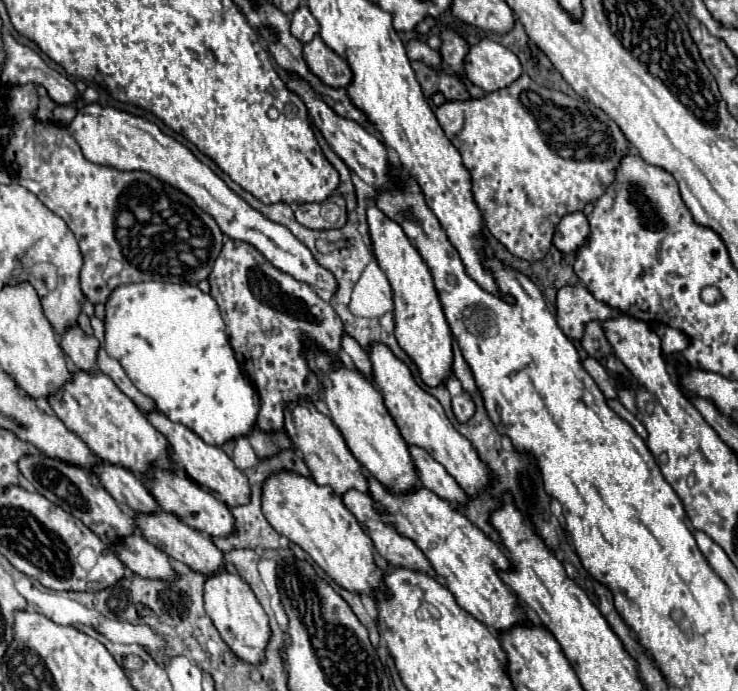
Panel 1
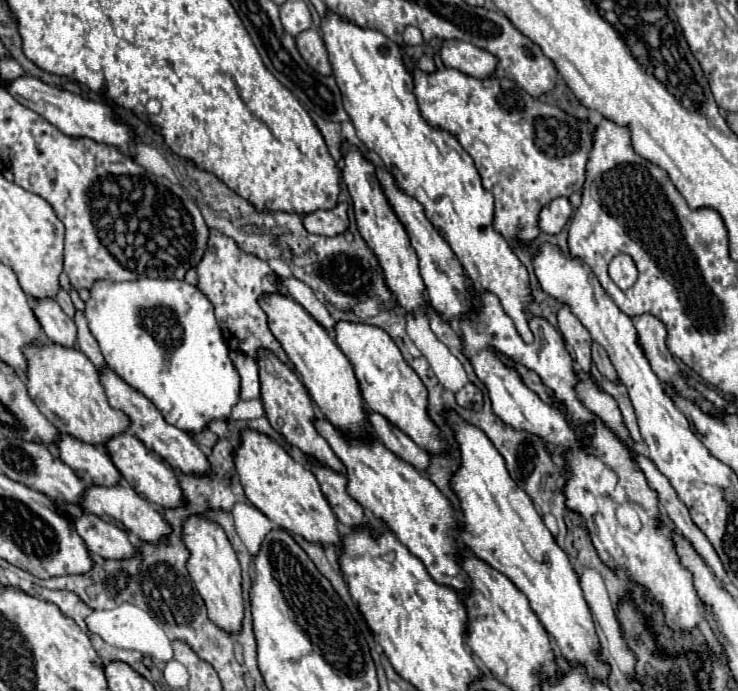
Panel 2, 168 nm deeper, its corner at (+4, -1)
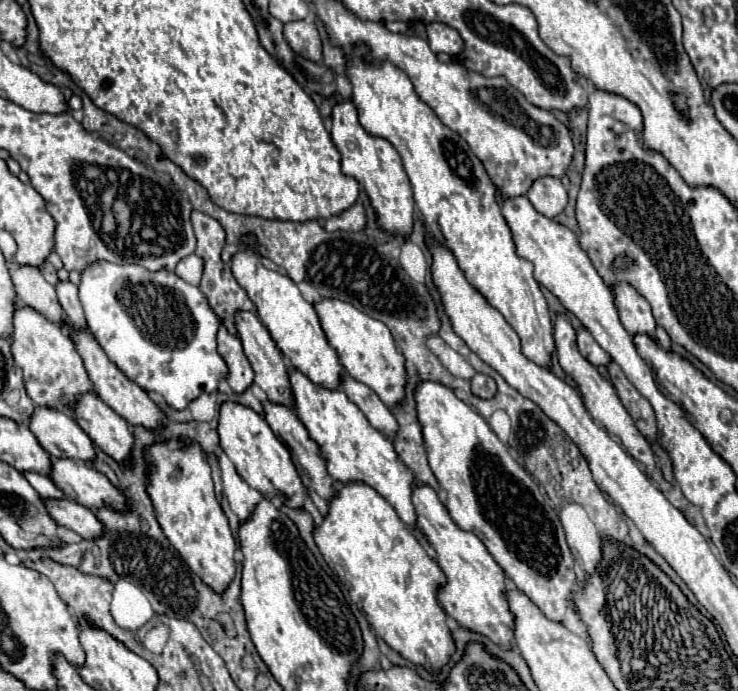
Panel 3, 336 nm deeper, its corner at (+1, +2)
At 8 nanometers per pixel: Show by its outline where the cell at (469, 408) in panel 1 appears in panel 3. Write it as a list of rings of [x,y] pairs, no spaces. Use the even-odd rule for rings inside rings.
[[[476,373],[470,383],[472,383],[472,393],[474,393],[476,397],[480,397],[480,399],[490,399],[490,397],[496,393],[496,383],[494,383],[494,379],[488,377],[488,375]]]

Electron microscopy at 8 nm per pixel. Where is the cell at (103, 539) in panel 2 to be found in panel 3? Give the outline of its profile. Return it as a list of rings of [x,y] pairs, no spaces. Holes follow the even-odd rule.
[[[48,499],[46,505],[48,505],[54,521],[58,521],[58,525],[76,531],[82,539],[92,541],[92,539],[100,539],[104,535],[102,521],[88,507],[78,505],[76,501],[70,501],[70,499],[64,499],[64,501]]]

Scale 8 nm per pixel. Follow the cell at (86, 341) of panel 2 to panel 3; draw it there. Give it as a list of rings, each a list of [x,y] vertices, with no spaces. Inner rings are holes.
[[[66,281],[66,283],[58,283],[58,285],[56,285],[56,293],[58,293],[58,301],[60,301],[60,305],[62,305],[64,311],[66,311],[68,321],[74,325],[76,331],[84,331],[88,325],[86,325],[84,311],[82,311],[80,299],[78,299],[78,287],[72,285],[70,281]]]

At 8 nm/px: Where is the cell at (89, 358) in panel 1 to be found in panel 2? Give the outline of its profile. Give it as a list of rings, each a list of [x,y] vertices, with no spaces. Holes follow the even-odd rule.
[[[31,298],[35,318],[41,324],[43,334],[61,346],[75,346],[77,328],[73,320],[61,310],[61,306],[53,298]]]

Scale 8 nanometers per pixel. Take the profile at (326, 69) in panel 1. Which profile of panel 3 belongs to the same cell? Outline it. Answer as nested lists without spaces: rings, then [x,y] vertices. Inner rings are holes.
[[[292,21],[284,25],[284,35],[290,47],[310,61],[322,61],[322,41],[312,21]]]

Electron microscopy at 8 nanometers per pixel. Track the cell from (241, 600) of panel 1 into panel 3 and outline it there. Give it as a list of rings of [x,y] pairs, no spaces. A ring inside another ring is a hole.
[[[168,443],[152,445],[146,453],[148,461],[154,465],[150,471],[148,493],[156,509],[158,523],[166,533],[168,541],[176,547],[188,567],[216,593],[224,593],[236,575],[234,551],[236,541],[232,537],[228,519],[216,501],[214,483],[210,477],[210,467],[196,443],[170,449]]]

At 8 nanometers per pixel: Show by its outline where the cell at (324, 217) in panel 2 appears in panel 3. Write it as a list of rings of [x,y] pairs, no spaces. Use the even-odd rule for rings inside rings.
[[[354,203],[350,209],[346,209],[342,215],[334,215],[324,221],[326,231],[358,231],[364,229],[366,217],[362,203]]]

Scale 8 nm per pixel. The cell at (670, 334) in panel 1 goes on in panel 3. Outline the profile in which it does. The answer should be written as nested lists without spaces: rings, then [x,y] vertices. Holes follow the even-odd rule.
[[[618,283],[614,289],[614,301],[618,305],[624,329],[634,335],[648,335],[656,341],[656,321],[650,303],[630,285]]]

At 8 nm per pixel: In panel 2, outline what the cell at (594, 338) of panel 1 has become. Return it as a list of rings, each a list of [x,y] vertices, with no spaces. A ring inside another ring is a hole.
[[[593,344],[593,364],[599,368],[599,372],[603,374],[603,378],[607,378],[609,382],[619,382],[617,380],[619,376],[615,372],[615,368],[613,368],[607,352],[599,344]]]

